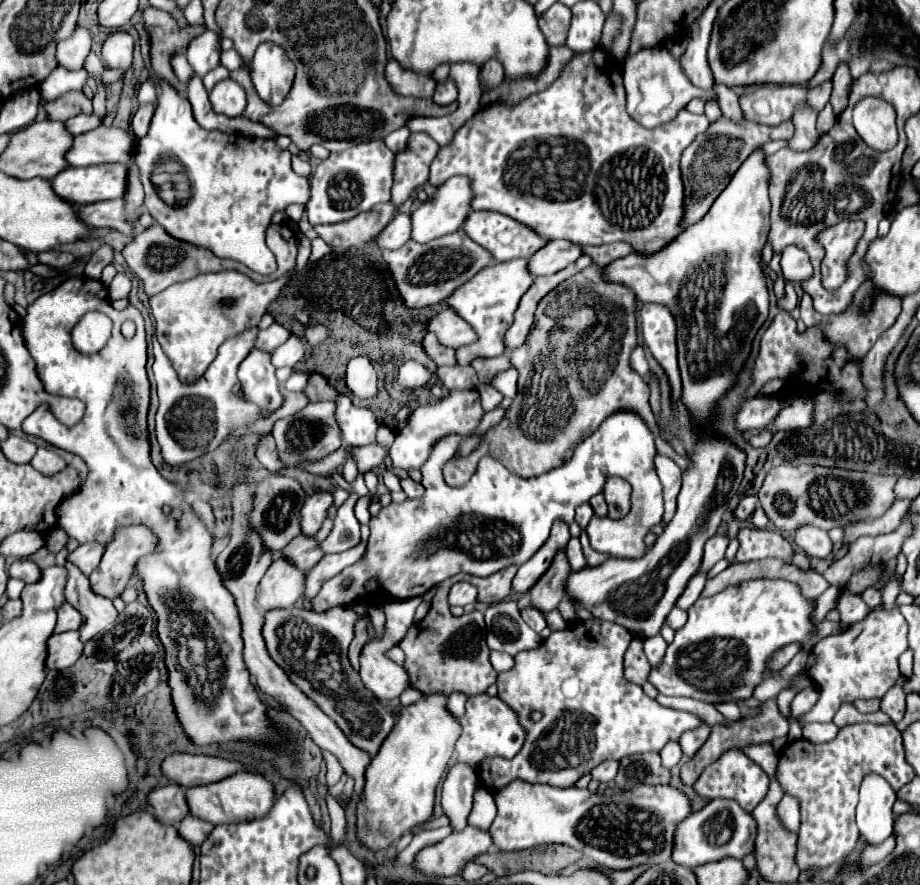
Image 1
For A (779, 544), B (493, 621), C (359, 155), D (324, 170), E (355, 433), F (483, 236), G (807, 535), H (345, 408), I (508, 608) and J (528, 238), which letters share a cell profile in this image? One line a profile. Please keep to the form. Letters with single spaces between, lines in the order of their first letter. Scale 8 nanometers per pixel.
A
B I
C D
E H
F J
G

